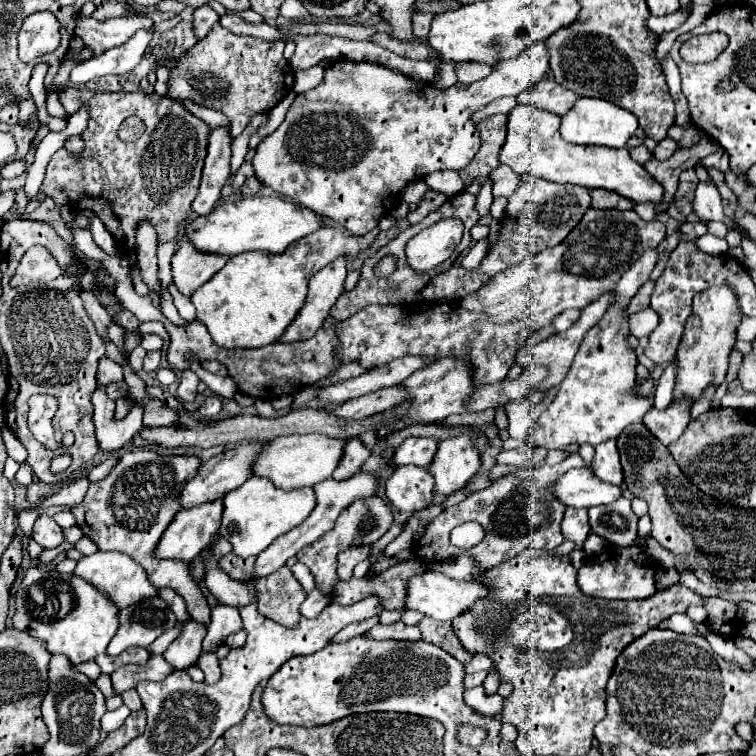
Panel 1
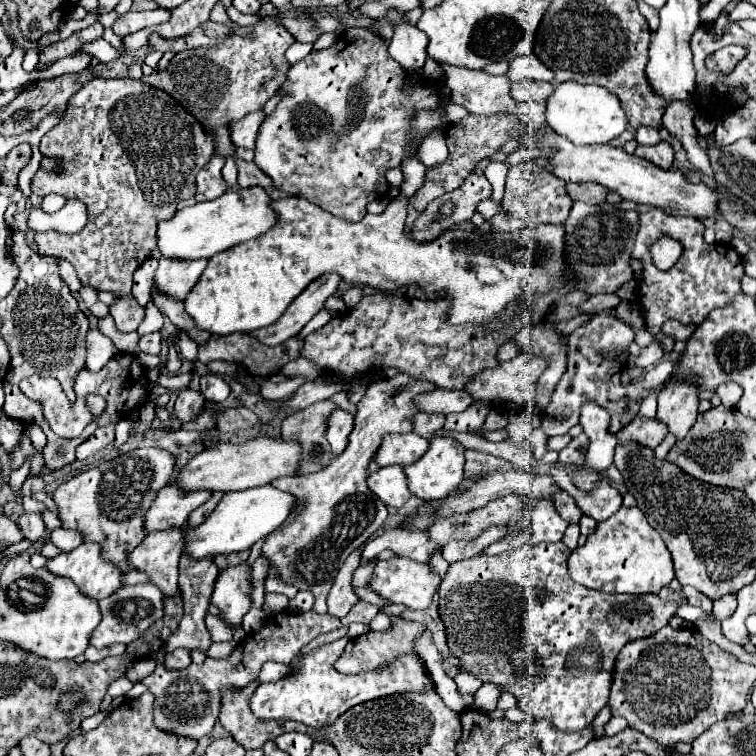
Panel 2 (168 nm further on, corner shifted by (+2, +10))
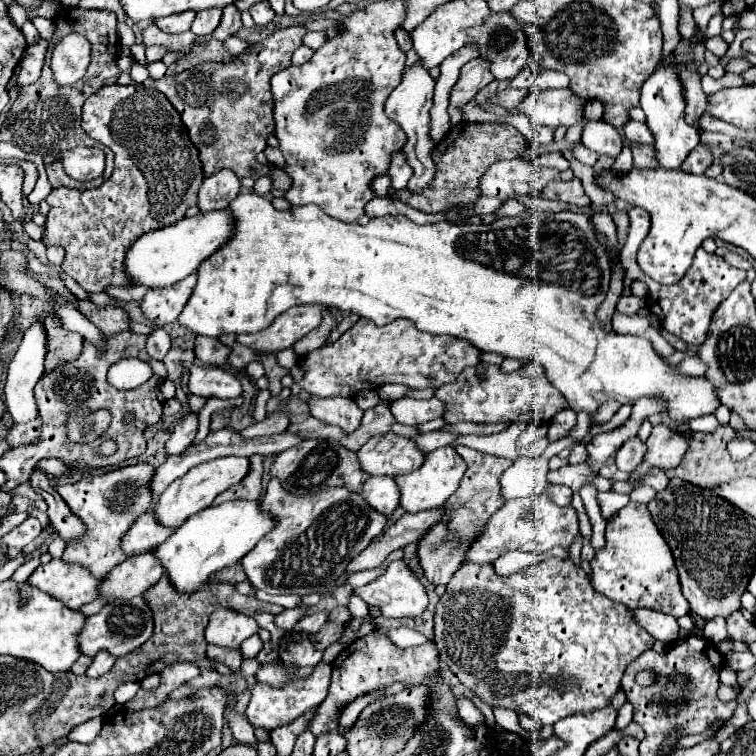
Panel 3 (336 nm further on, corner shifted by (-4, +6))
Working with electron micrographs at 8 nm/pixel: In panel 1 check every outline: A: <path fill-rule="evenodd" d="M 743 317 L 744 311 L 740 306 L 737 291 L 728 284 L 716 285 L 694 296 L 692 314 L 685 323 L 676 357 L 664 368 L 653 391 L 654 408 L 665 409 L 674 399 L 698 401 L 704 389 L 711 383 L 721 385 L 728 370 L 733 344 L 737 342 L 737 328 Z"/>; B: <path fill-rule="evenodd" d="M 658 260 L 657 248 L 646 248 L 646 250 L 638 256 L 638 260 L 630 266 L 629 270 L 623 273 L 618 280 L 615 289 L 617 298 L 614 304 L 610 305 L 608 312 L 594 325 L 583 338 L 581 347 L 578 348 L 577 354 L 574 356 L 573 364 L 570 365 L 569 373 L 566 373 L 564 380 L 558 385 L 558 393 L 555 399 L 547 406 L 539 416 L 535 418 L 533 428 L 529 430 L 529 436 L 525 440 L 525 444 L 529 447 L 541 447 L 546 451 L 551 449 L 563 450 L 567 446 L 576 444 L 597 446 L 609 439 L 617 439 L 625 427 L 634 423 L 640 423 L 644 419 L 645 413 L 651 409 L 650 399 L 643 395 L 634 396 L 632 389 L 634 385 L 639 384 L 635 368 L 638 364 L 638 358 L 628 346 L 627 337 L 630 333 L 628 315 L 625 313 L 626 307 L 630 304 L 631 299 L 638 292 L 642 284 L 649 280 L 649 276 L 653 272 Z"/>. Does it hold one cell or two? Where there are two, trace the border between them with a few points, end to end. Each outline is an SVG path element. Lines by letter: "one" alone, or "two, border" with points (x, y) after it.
A: two, border (676, 357), (677, 370), (673, 384), (673, 399)
B: one

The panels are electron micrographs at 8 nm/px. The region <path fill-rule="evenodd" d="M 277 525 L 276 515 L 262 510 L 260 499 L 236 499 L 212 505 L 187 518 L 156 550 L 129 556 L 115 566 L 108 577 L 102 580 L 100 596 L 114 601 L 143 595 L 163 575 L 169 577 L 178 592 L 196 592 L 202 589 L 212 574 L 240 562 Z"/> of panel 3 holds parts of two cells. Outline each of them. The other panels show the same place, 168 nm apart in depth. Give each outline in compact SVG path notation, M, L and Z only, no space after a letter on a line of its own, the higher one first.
M236 499L198 512L187 518L168 540L154 550L157 559L165 565L166 575L176 590L192 593L202 589L212 574L240 562L261 538L278 525L276 515L262 510L260 499Z
M155 551L129 556L127 560L115 566L108 577L102 580L100 596L114 601L115 599L128 599L143 595L144 592L148 592L151 587L155 586L163 575L166 575L165 565L161 564L161 561L157 559Z

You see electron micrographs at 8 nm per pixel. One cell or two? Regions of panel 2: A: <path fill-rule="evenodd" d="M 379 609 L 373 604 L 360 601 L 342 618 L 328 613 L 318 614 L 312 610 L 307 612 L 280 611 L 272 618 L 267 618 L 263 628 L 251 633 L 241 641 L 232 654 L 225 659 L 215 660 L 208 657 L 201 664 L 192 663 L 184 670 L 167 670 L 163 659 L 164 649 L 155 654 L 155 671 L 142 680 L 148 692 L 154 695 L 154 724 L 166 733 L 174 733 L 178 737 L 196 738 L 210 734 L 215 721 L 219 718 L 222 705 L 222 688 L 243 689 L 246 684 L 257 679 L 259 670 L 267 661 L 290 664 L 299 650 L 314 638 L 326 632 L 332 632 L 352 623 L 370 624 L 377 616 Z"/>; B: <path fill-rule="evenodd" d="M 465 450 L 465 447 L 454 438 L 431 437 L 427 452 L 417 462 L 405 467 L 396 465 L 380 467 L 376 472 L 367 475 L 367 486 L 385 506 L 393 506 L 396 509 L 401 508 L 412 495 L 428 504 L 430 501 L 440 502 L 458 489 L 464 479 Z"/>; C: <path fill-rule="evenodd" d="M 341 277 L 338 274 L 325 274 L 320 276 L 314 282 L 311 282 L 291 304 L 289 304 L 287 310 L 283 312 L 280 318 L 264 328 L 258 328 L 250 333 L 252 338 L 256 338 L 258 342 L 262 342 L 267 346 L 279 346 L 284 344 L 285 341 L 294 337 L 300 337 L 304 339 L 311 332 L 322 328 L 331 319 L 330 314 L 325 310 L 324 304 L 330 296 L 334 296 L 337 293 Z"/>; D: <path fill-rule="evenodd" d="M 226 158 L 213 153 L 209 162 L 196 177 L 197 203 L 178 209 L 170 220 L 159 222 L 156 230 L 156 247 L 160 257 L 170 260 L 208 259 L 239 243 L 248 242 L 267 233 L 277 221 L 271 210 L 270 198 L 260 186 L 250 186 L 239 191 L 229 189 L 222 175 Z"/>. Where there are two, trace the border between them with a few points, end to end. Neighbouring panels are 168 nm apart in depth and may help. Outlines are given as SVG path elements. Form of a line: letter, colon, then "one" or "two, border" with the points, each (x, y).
A: one
B: two, border (404, 467), (402, 472), (406, 477), (407, 487), (411, 495)
C: two, border (323, 308), (296, 334), (298, 336)
D: two, border (228, 189), (213, 199), (197, 203)

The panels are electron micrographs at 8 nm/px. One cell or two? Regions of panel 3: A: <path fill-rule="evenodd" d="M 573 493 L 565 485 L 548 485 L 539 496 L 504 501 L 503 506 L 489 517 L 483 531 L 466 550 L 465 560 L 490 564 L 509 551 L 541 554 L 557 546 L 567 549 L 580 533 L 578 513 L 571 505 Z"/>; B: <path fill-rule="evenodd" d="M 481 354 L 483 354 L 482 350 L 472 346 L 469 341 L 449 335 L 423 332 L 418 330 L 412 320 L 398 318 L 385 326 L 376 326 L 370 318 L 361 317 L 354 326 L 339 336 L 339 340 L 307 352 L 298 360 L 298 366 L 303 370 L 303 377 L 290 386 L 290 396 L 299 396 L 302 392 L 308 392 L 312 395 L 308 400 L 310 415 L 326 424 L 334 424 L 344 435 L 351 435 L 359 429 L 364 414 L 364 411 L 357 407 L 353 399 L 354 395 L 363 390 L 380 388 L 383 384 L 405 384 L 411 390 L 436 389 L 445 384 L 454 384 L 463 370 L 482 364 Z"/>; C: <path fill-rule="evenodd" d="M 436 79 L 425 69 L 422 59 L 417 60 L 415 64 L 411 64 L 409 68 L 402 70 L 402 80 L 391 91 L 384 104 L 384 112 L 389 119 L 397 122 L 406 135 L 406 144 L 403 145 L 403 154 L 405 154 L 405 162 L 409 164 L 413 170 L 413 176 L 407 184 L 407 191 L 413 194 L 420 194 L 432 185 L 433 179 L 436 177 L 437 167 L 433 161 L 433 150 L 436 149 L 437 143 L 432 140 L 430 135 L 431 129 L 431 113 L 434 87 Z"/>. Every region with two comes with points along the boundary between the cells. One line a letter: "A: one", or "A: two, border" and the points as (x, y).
A: two, border (546, 491), (559, 505), (570, 505)
B: two, border (312, 396), (317, 395), (322, 398), (334, 396), (352, 397)
C: one

